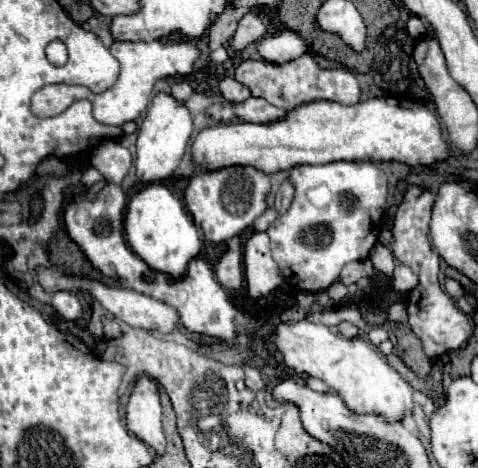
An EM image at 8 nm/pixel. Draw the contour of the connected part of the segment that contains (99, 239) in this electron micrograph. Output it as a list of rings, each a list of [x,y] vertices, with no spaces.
[[[104,140],[102,144],[98,144],[92,150],[90,162],[94,168],[100,168],[100,174],[104,176],[106,186],[92,200],[72,202],[64,210],[66,232],[80,246],[80,250],[88,258],[88,262],[96,270],[100,270],[104,276],[118,280],[124,288],[130,288],[134,292],[142,292],[146,296],[152,296],[156,300],[162,300],[162,302],[174,306],[180,322],[184,324],[184,328],[188,332],[214,336],[214,338],[220,338],[224,342],[234,342],[240,336],[240,326],[236,324],[238,310],[236,310],[236,306],[232,306],[226,290],[216,280],[212,268],[200,256],[190,260],[184,278],[172,280],[166,274],[148,268],[148,264],[144,260],[140,260],[126,246],[124,236],[120,232],[122,230],[122,212],[126,206],[126,194],[122,190],[122,180],[132,166],[130,152],[114,140]]]

